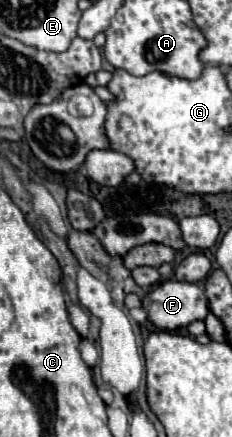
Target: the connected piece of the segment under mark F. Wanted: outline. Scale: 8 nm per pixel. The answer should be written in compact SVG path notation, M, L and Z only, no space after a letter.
M160 282L154 292L148 292L142 300L142 308L148 318L162 330L176 330L196 320L204 320L208 304L204 304L204 290L190 282Z

